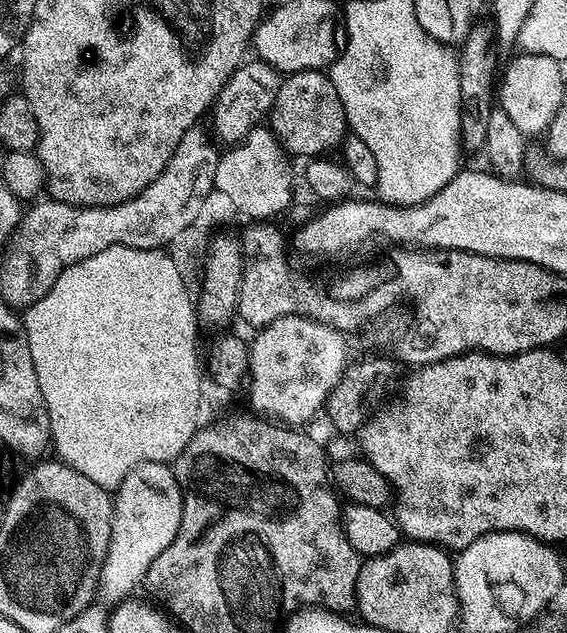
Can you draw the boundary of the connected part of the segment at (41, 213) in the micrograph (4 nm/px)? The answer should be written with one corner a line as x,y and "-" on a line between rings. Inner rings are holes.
193,129
186,133
186,137
182,137
182,141
178,141
178,149
174,149
174,157
170,157
170,161
166,161
166,169
162,169
162,173
150,181
150,185
146,185
146,189
142,189
142,193
138,193
130,201
119,203
113,207
74,207
71,203
60,203
58,200
51,197
45,198
43,201
36,201
31,204
32,207
23,212
22,218
26,221
26,229
30,229
30,235
46,235
48,241
42,241
44,245
48,243
48,251
42,251
38,257
40,259
32,259
32,303
36,303
46,294
50,289
50,285
54,285
54,281
62,274
70,265
78,265
82,261
86,261
90,257
94,257
98,253
102,253
102,249
110,249
111,247
133,247
134,249
164,249
167,248
174,237
178,237
182,229
194,220
197,212
200,212
202,201
204,201
208,194
216,185
216,161
218,158
218,151
212,148
213,142
200,132
200,129

